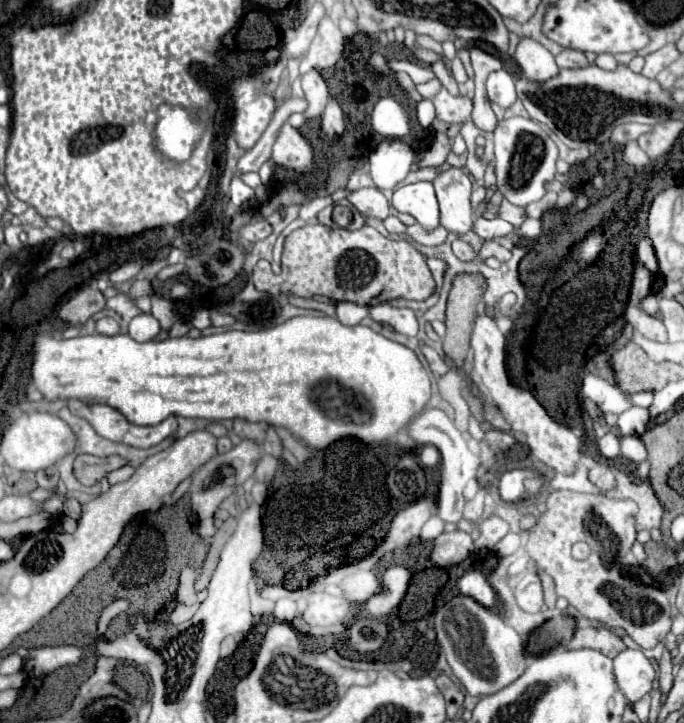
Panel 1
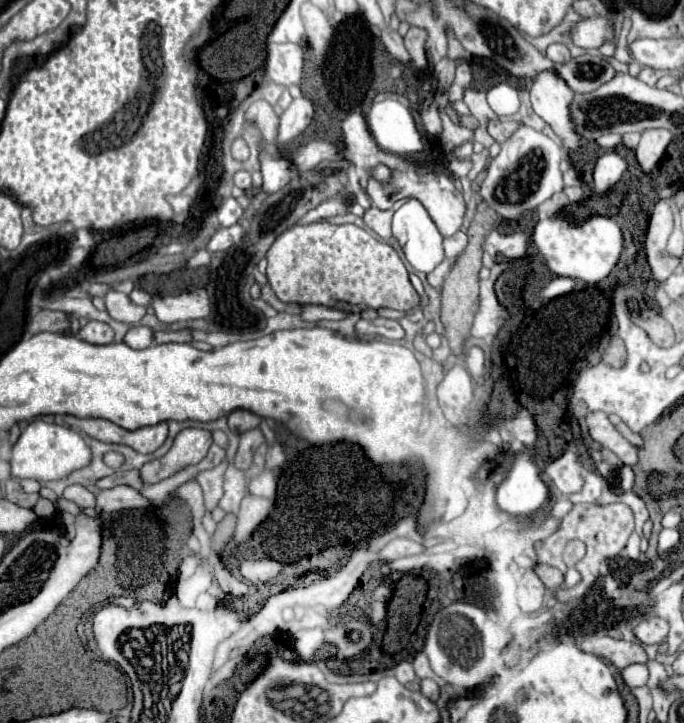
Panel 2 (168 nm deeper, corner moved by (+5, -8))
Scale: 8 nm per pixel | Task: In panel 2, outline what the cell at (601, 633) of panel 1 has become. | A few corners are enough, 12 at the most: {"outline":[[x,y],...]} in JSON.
{"outline":[[585,636],[583,652],[607,660],[617,670],[647,662],[641,644]]}

